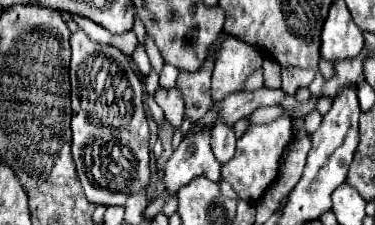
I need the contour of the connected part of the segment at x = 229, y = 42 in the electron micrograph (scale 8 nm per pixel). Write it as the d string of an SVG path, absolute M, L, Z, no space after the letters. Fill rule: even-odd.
M225 38L215 58L213 70L213 102L221 104L229 94L245 88L247 76L263 64L259 48L239 38Z

